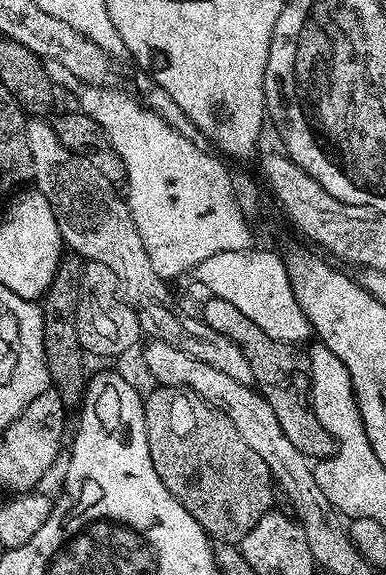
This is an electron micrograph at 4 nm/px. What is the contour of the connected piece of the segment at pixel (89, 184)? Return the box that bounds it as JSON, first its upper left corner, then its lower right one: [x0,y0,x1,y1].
[27,117,251,384]

